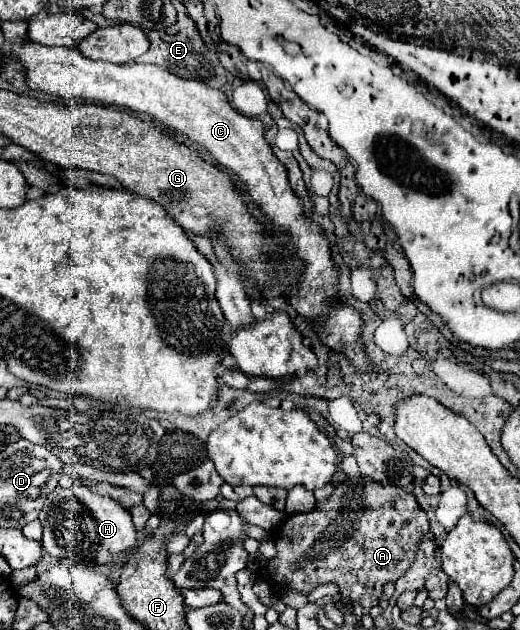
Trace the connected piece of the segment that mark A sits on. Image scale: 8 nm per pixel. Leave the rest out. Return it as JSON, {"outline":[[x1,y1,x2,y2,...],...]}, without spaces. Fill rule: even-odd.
{"outline":[[347,477,343,483,335,485,333,495,325,501,319,501,313,511,287,517,275,539,277,557,267,561,267,573,279,589,295,587,303,593,311,593,311,589,321,583,335,583,343,597,359,601,367,613,373,605,379,603,381,587,389,581,397,581,409,571,427,531,427,513,419,507,413,493,395,485,365,481,363,477],[393,531,399,531,399,537,395,537]]}

